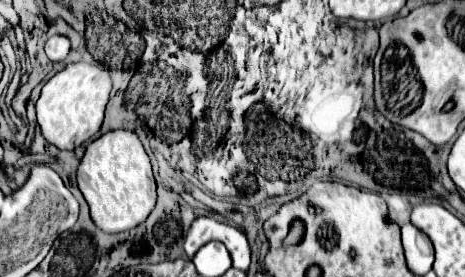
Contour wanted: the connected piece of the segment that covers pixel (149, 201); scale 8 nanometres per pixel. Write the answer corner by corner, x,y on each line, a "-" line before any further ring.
109,130
85,148
77,170
77,186
89,204
91,220
103,232
125,232
141,224
155,206
155,178
149,156
131,130

